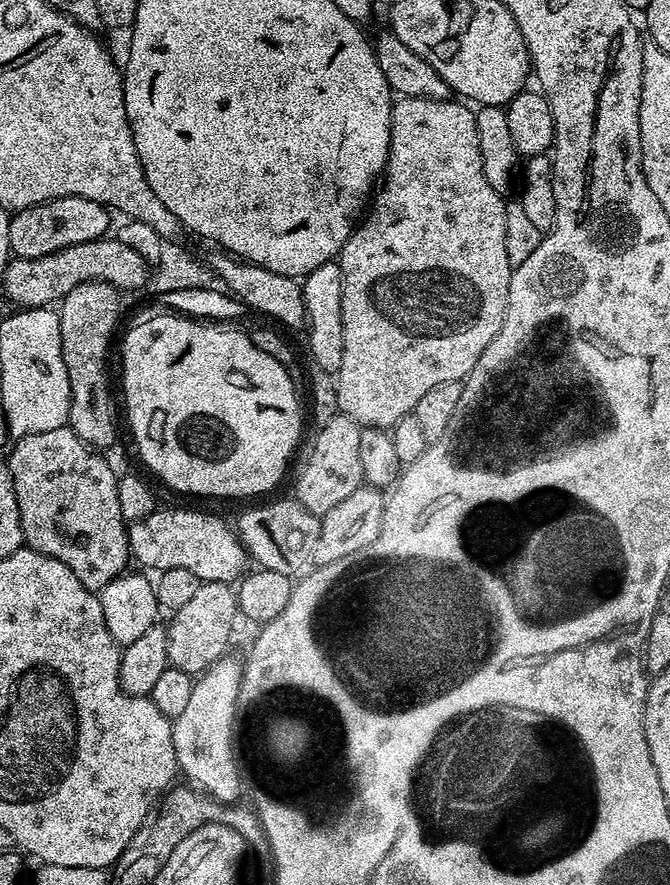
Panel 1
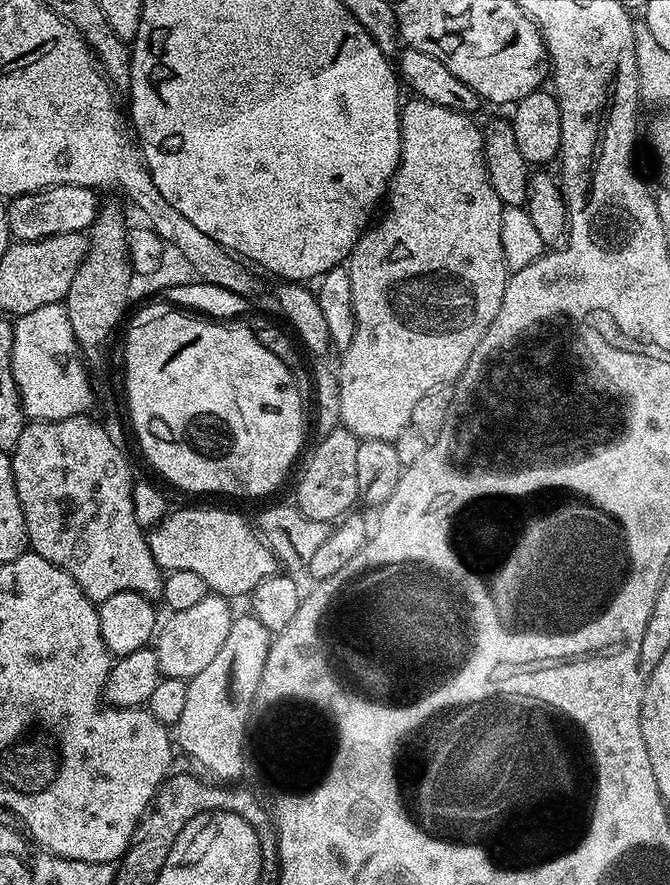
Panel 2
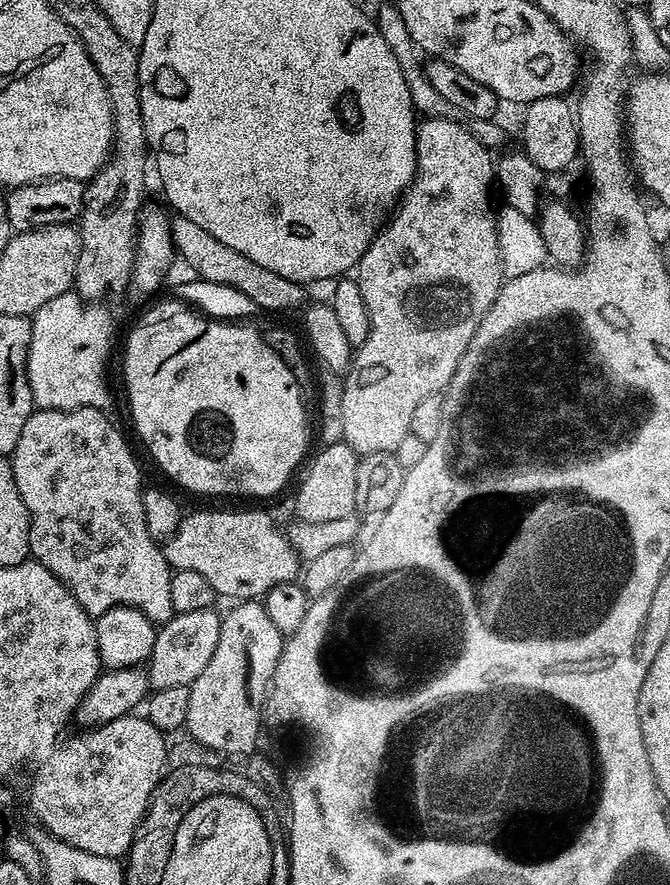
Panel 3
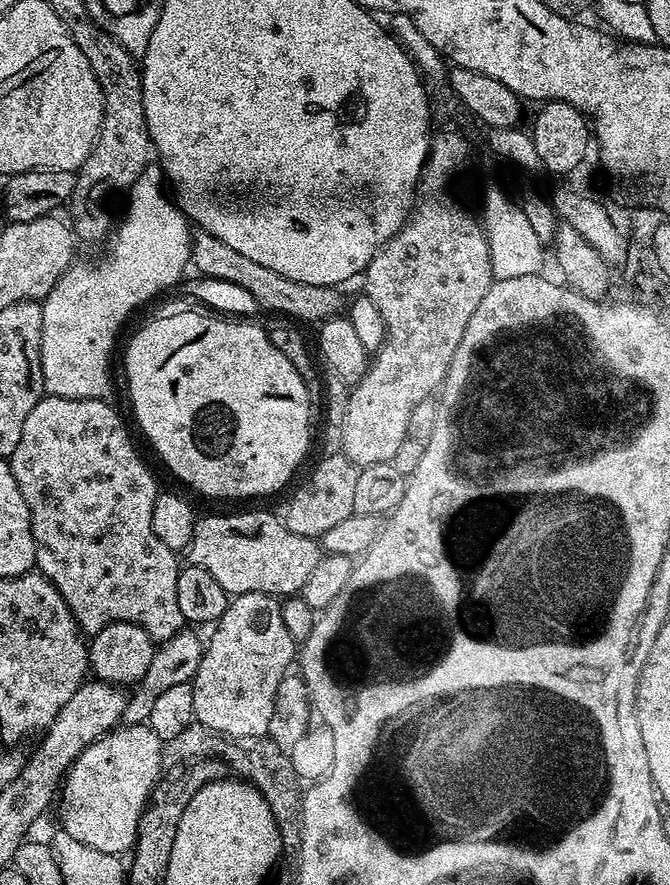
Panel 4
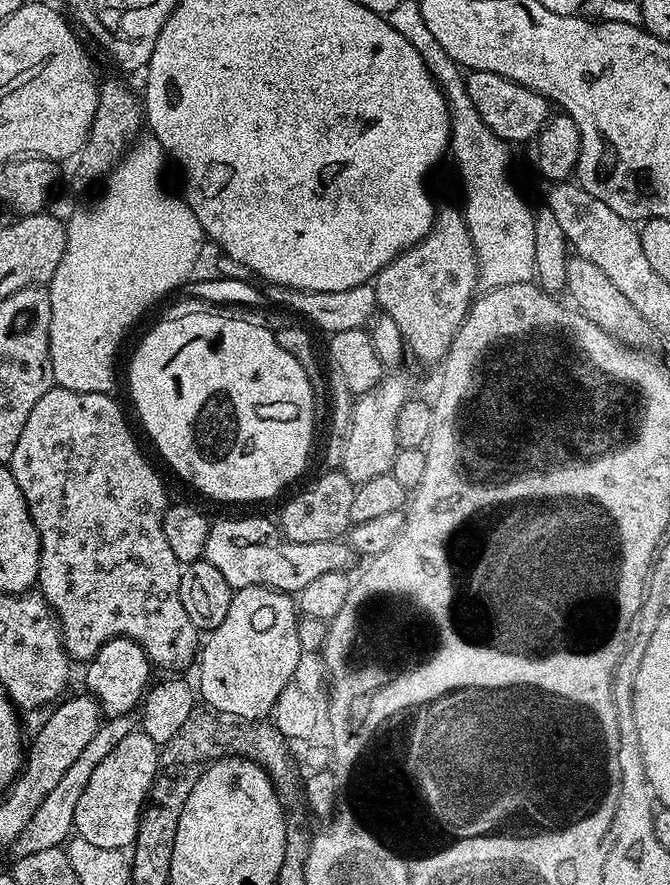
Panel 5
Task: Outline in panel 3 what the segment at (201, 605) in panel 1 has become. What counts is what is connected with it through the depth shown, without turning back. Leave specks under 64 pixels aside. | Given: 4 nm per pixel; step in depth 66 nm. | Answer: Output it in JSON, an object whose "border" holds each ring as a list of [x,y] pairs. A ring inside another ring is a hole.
{"border":[[[212,608],[178,612],[171,620],[164,621],[157,631],[154,650],[148,655],[146,671],[148,686],[152,690],[170,690],[170,686],[191,686],[206,670],[206,662],[214,658],[220,637],[221,613]]]}

